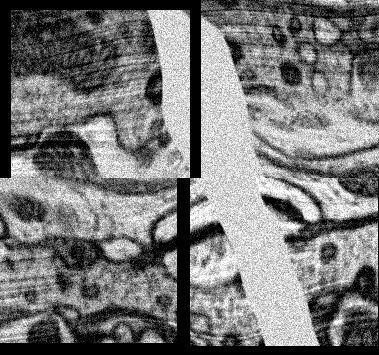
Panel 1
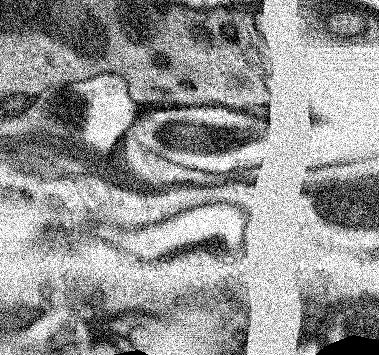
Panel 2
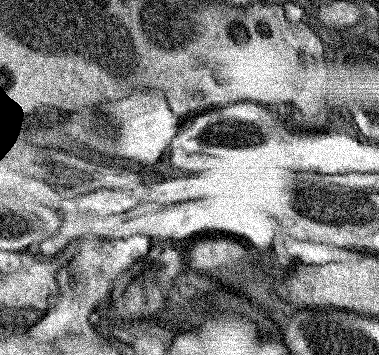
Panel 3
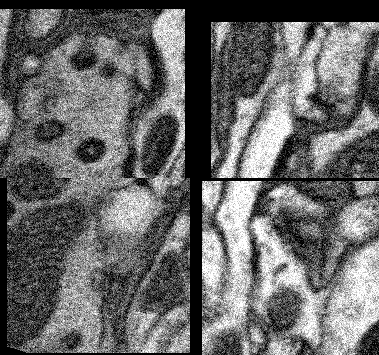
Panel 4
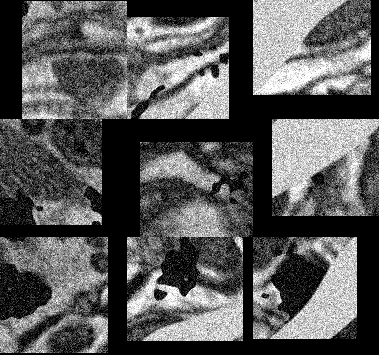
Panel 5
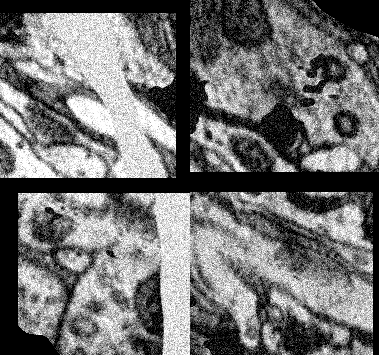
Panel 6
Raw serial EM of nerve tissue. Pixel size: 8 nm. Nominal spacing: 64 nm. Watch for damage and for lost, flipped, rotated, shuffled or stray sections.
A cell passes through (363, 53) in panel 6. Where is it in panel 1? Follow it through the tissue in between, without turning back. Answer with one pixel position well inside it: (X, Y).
(325, 33)

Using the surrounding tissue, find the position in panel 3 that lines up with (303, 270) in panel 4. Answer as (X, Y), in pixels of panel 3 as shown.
(102, 299)

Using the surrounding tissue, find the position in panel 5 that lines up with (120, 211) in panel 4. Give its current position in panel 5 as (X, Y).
(83, 217)

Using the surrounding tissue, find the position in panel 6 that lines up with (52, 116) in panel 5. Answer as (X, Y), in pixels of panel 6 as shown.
(1, 133)

